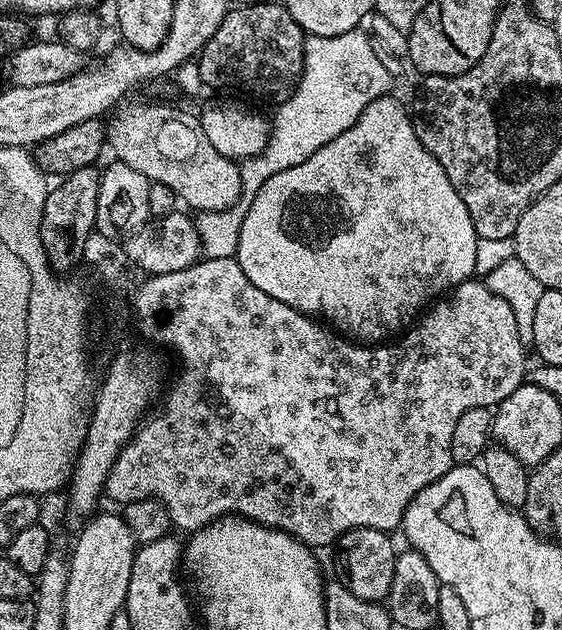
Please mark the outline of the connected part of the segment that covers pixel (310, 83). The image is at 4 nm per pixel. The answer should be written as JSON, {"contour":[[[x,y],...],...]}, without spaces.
{"contour":[[[366,29],[341,32],[341,36],[306,35],[303,40],[303,75],[289,100],[278,103],[279,110],[270,119],[271,135],[267,147],[253,164],[242,167],[243,194],[227,210],[205,210],[198,215],[197,225],[203,241],[203,254],[209,258],[233,258],[241,240],[241,224],[253,196],[276,170],[284,170],[294,163],[313,156],[317,148],[329,144],[331,138],[341,136],[365,112],[373,100],[384,97],[393,76],[377,60],[375,42]]]}

